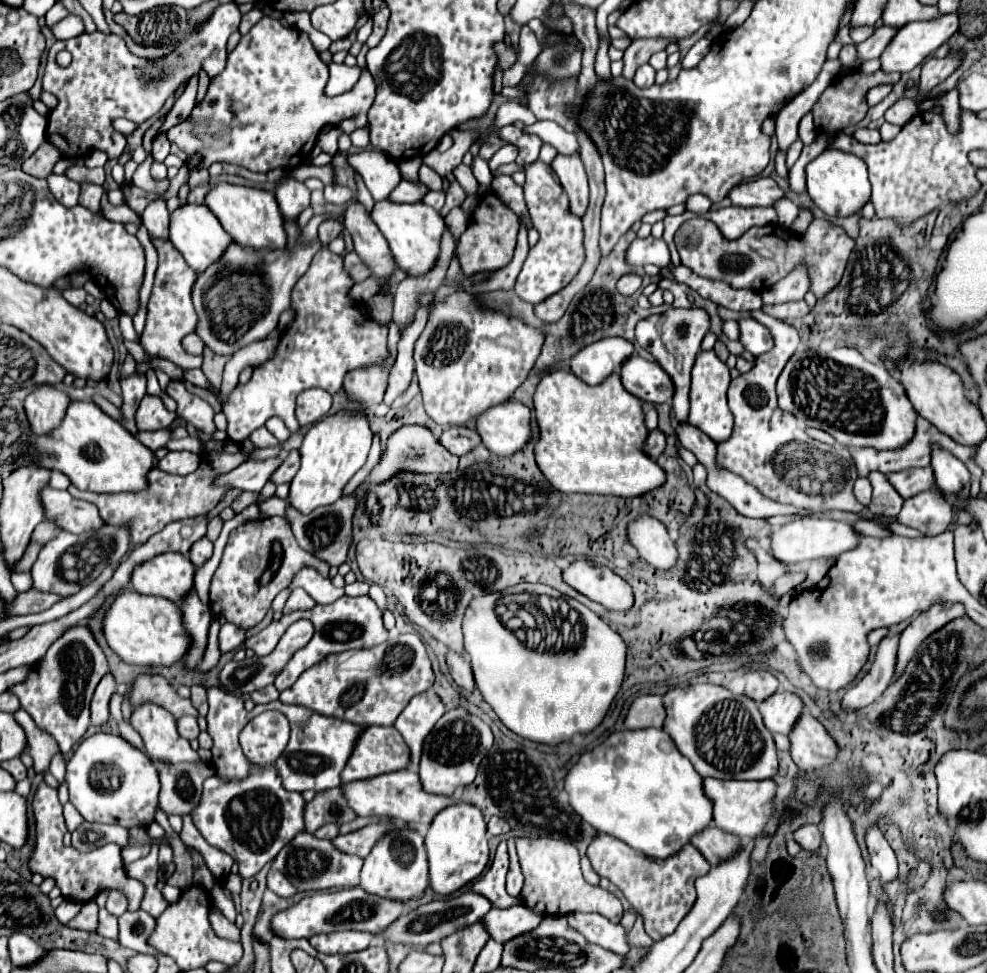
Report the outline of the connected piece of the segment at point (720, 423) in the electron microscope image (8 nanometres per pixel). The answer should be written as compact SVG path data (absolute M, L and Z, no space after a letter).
M701 351L693 365L693 383L691 383L691 409L689 409L689 423L699 427L703 433L707 433L715 443L721 443L731 437L733 429L733 415L727 405L727 389L729 389L731 377L727 365L717 357L717 353Z

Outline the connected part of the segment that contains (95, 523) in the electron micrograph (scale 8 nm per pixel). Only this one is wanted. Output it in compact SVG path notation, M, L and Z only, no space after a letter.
M43 489L41 501L45 507L45 517L51 517L57 521L57 525L69 533L85 533L91 529L101 529L103 519L99 517L99 511L93 503L75 499L67 491L57 489Z

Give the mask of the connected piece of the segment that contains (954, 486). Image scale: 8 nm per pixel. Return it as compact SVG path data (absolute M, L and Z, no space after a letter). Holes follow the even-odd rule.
M935 447L931 453L931 467L935 471L937 485L947 495L961 493L971 483L971 473L963 465L963 461L959 461L957 457L953 457L951 453L947 453L939 447ZM943 463L947 463L947 465L943 465Z

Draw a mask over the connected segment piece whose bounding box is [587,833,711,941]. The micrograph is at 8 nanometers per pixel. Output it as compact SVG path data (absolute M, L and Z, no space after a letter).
M601 833L589 845L587 857L599 877L607 877L613 885L617 885L623 891L625 899L643 917L645 931L653 941L661 941L663 937L675 931L679 921L689 913L689 909L695 903L695 889L693 889L695 879L711 871L707 859L693 845L687 845L683 847L681 853L661 861L637 853L627 843Z

